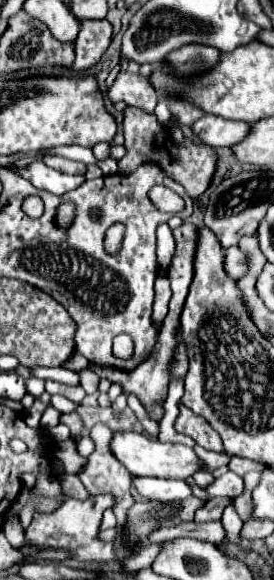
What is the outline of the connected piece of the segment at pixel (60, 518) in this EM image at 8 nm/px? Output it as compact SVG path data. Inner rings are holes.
M90 495L88 499L68 499L58 511L50 515L34 515L30 527L26 529L26 543L38 547L66 547L74 551L74 559L78 561L98 561L108 563L114 561L114 547L112 543L98 541L102 513L112 509L112 495Z

